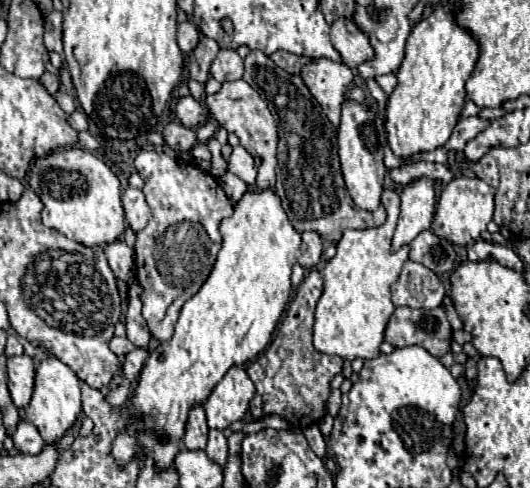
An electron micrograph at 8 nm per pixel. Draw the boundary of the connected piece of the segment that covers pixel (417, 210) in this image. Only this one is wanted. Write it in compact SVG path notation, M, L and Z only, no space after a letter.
M421 176L401 192L401 214L397 220L393 250L409 244L419 232L429 230L435 214L435 180Z

